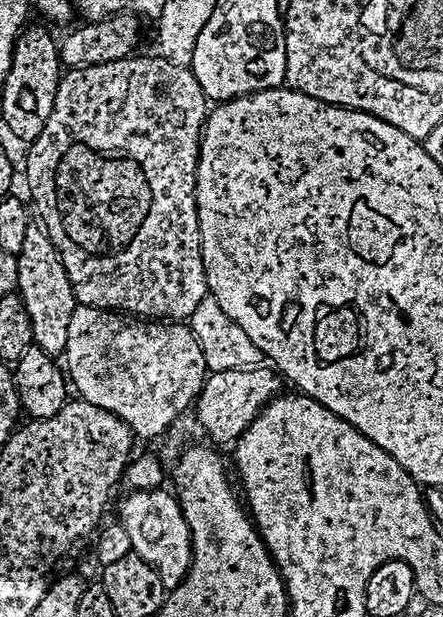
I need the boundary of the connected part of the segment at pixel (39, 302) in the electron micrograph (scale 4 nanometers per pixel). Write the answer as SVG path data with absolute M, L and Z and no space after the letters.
M39 224L27 226L22 239L22 247L16 254L16 289L32 329L32 344L38 346L53 359L59 358L64 351L68 338L68 323L74 308L72 284L66 275L60 254L50 243Z

